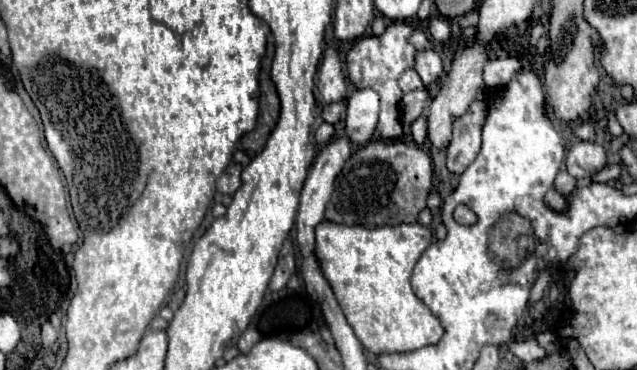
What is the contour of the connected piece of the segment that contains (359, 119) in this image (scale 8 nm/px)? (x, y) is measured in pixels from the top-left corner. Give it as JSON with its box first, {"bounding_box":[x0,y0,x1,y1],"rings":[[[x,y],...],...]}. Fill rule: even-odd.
{"bounding_box":[344,90,378,146],"rings":[[[354,90],[346,100],[348,114],[344,132],[356,146],[370,142],[378,124],[378,94],[374,90]]]}

